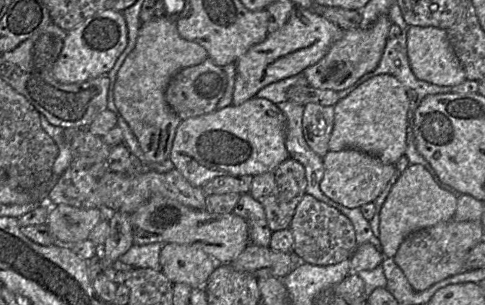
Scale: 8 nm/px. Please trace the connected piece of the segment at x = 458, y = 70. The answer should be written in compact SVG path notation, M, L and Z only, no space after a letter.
M410 26L407 29L407 54L414 75L438 86L456 86L464 82L465 71L448 39L447 30L436 27Z

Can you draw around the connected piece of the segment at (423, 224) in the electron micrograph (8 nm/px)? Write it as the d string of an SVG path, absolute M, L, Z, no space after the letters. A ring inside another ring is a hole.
M410 164L392 186L379 212L378 240L384 256L393 258L410 234L452 220L460 195L464 194L441 188L423 166Z

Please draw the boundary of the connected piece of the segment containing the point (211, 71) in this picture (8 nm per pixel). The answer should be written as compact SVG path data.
M208 57L201 64L185 68L172 78L165 90L165 100L181 120L195 118L217 109L226 86L227 78L223 69Z

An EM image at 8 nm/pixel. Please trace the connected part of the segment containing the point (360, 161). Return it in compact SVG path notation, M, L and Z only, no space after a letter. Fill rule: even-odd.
M353 148L329 150L322 159L324 176L320 183L321 191L347 208L360 208L365 204L374 203L396 173L394 165L386 164L376 156Z

